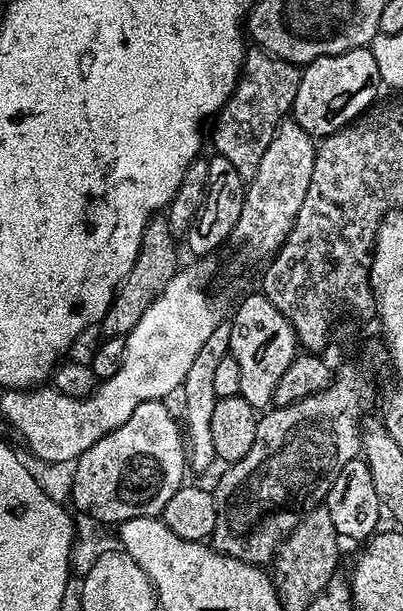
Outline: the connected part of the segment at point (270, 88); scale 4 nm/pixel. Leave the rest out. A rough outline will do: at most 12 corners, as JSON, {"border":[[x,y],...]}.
{"border":[[246,51],[213,128],[248,182],[290,115],[301,68]]}

